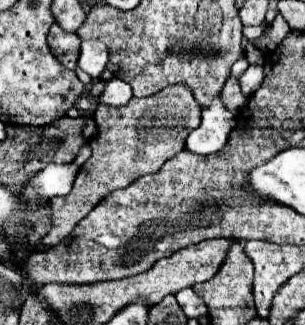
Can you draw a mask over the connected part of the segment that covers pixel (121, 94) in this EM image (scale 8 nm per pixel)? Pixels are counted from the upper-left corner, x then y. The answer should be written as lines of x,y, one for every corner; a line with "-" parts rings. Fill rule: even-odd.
111,78
105,82
105,88
99,96
99,104
103,106
113,106
113,108
121,108
131,100
133,92
131,86
119,78

